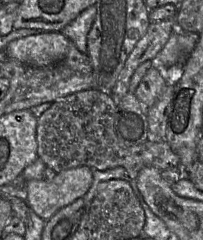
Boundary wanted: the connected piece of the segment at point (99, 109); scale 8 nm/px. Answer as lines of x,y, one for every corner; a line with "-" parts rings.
99,89
80,91
52,102
37,120
38,157
56,173
81,166
99,171
123,167
133,180
147,166
160,171
180,168
180,158
167,141
146,141
132,147
122,145
115,132
116,113
116,102

